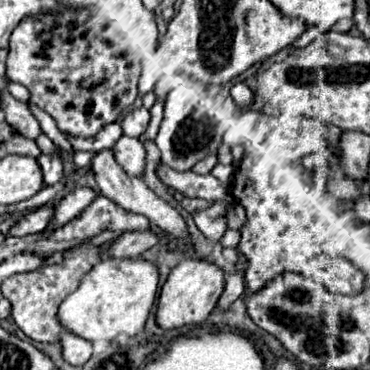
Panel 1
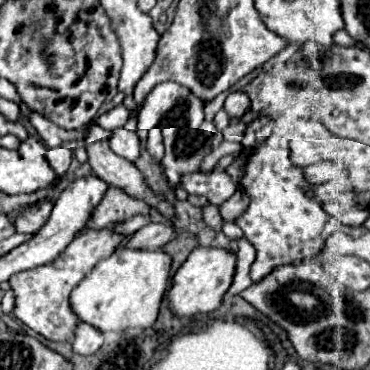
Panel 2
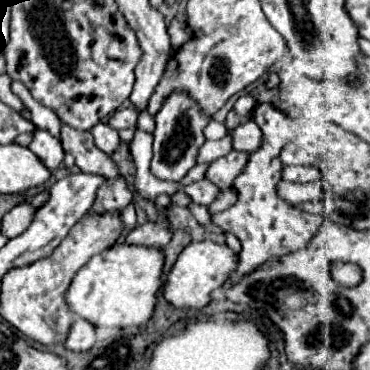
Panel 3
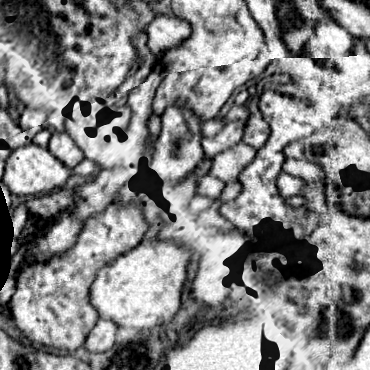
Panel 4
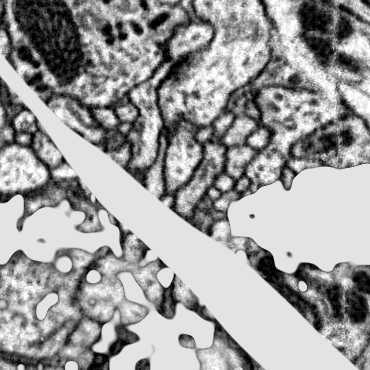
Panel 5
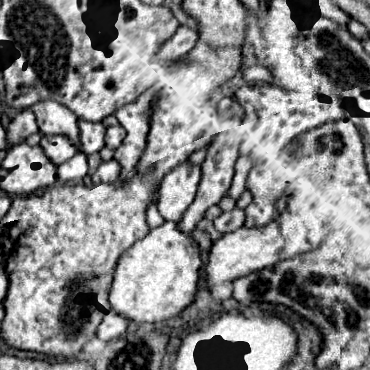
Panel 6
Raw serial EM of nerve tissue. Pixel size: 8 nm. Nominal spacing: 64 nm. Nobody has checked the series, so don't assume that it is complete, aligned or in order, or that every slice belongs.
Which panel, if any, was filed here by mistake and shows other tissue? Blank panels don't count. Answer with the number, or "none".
none

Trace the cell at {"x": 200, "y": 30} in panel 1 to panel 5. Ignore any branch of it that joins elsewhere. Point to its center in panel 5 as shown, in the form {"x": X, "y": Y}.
{"x": 196, "y": 96}

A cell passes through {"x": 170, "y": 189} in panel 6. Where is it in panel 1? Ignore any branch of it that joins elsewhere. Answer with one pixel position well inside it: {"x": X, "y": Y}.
{"x": 195, "y": 116}

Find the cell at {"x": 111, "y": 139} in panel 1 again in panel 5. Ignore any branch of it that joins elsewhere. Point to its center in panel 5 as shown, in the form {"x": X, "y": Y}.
{"x": 25, "y": 121}

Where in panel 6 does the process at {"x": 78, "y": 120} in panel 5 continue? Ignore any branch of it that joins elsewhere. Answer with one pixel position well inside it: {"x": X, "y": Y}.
{"x": 55, "y": 119}

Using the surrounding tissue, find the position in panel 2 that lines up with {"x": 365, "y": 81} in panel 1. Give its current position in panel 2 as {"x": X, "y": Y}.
{"x": 360, "y": 87}

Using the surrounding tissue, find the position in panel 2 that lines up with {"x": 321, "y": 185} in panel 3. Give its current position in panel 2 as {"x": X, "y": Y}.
{"x": 333, "y": 185}

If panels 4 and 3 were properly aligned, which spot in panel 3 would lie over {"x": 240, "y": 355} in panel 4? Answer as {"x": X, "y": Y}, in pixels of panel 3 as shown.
{"x": 225, "y": 351}

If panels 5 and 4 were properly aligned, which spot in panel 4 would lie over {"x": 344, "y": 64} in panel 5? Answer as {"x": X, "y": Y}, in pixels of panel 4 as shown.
{"x": 340, "y": 67}

